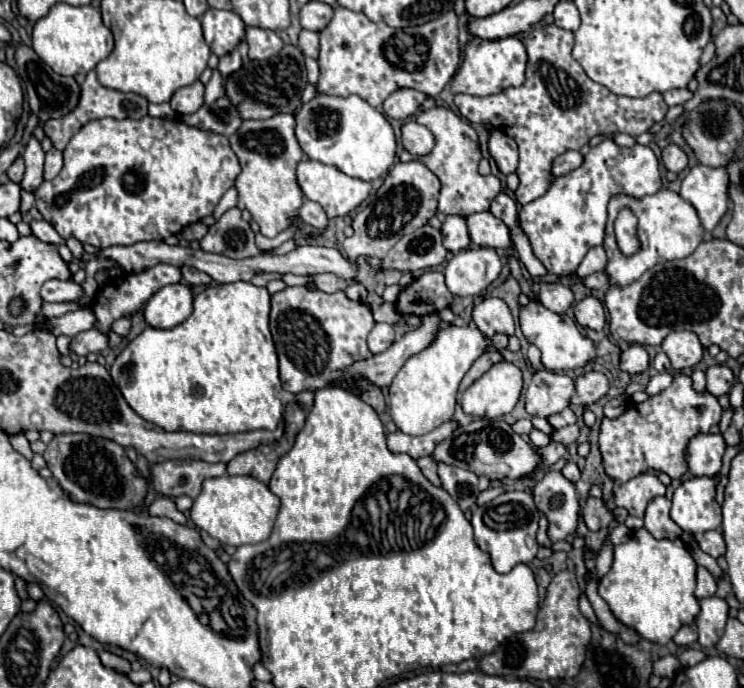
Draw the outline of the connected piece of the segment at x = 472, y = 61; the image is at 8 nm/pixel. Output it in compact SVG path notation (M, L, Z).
M506 37L498 41L472 39L466 47L464 61L456 75L452 77L452 93L468 93L468 95L492 95L500 93L508 87L518 87L524 83L526 69L526 49L516 37Z

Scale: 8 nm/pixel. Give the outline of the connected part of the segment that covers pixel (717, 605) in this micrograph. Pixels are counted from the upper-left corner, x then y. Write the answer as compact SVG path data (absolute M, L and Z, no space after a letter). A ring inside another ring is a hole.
M720 597L700 599L700 615L696 617L698 627L698 643L702 647L716 647L720 641L728 619L728 603Z

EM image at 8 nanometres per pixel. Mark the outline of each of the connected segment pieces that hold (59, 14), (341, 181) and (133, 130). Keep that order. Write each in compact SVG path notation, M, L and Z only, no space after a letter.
M58 3L50 9L46 17L36 21L32 31L32 49L60 75L86 75L98 65L98 61L106 59L114 51L114 37L110 29L104 25L102 15L96 7L74 7Z
M304 159L298 163L298 185L304 191L304 197L320 203L330 219L334 219L338 215L348 215L352 209L356 209L368 197L368 193L372 189L370 183L350 177L350 175L334 169L332 165L324 165L324 163L312 161L312 159Z
M98 119L86 123L64 149L64 167L52 179L44 181L34 197L42 217L60 237L76 237L92 247L134 245L138 241L164 241L180 233L186 225L212 215L222 195L234 187L240 173L238 159L230 149L228 137L186 125L174 119Z

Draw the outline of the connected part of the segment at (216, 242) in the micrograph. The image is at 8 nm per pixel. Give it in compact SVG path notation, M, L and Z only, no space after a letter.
M238 207L226 211L218 223L208 229L200 247L208 253L226 255L230 259L246 259L260 253L254 243L254 231L240 217Z

